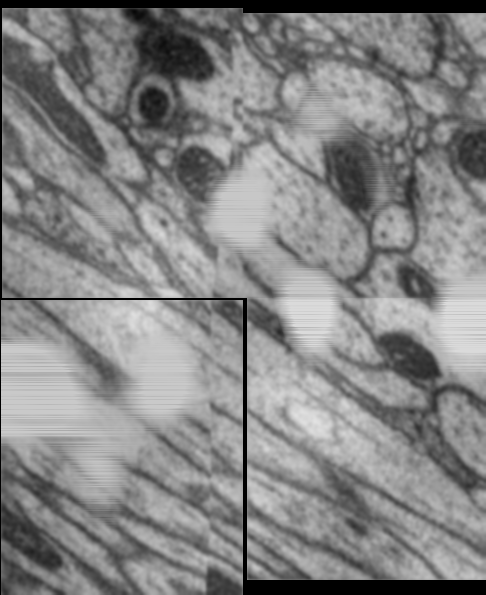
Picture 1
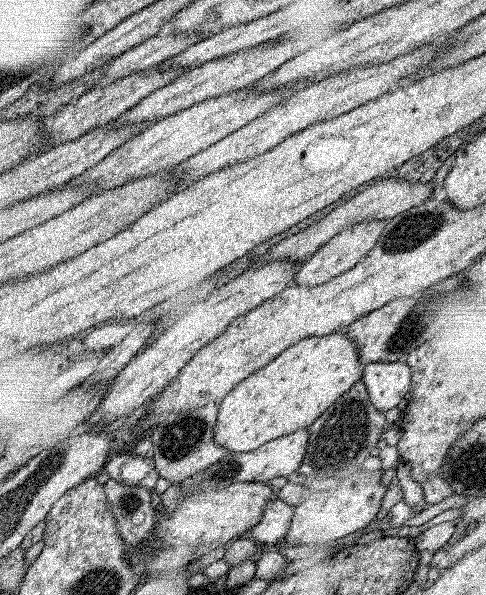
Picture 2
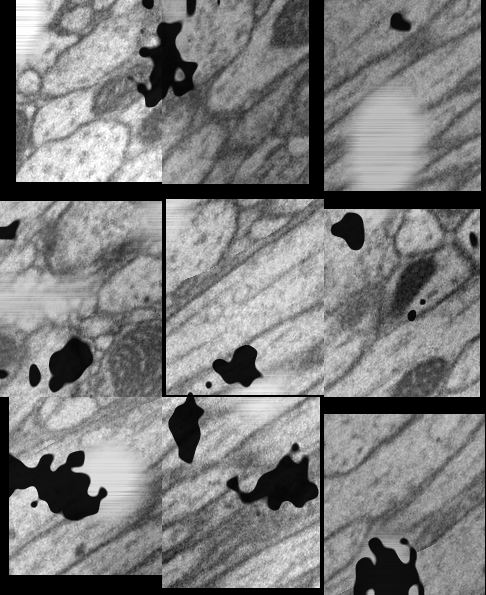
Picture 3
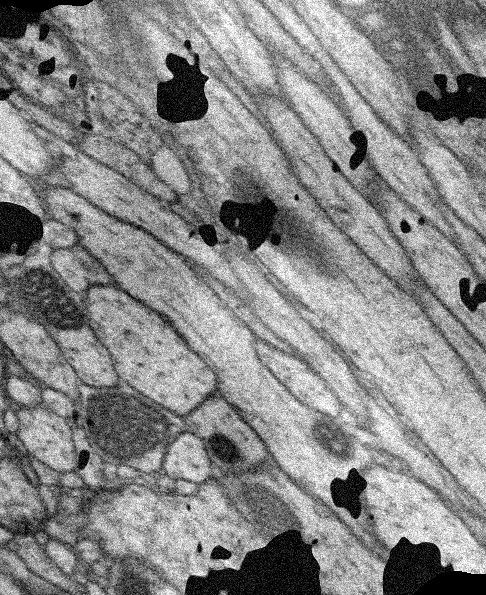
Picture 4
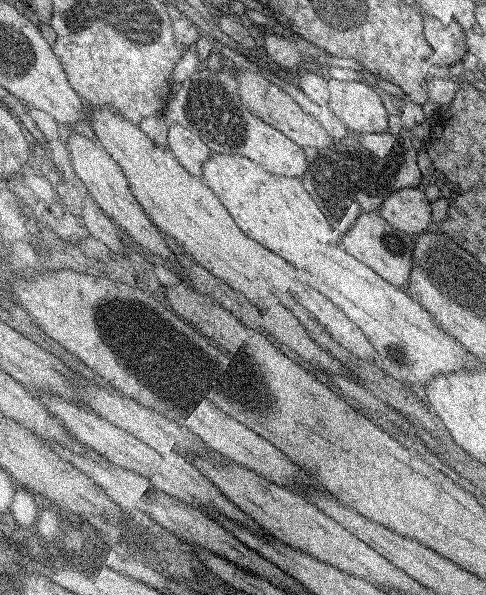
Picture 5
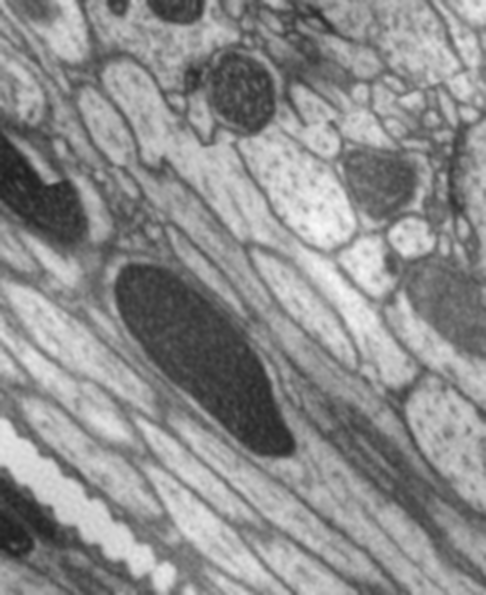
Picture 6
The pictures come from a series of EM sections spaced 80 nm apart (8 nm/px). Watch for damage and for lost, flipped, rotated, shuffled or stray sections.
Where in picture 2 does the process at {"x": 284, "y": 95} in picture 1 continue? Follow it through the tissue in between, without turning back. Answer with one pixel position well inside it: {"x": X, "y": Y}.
{"x": 277, "y": 522}

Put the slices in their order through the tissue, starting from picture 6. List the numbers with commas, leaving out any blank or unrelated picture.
6, 5, 4, 3, 2, 1

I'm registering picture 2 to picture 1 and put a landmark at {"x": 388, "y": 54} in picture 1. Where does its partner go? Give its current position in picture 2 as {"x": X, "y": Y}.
{"x": 358, "y": 555}

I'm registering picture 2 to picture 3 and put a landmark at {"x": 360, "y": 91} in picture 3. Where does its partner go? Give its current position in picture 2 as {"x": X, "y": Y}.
{"x": 288, "y": 111}

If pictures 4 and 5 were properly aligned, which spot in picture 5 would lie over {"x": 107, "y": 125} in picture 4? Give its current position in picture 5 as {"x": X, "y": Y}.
{"x": 49, "y": 196}

